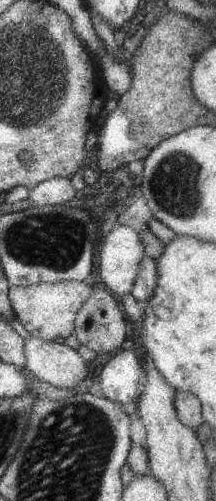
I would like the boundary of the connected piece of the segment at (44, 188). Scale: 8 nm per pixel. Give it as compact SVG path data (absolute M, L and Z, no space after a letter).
M53 177L36 184L28 194L34 206L65 204L74 197L75 189L70 178Z

